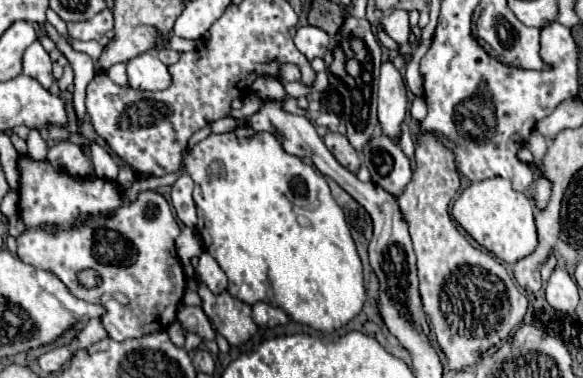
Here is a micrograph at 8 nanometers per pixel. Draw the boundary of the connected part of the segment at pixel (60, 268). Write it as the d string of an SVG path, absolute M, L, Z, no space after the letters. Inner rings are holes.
M20 158L18 162L20 166L20 202L18 202L18 210L20 210L20 218L26 224L26 234L22 234L18 238L18 256L22 262L38 268L38 270L46 270L56 274L66 288L80 300L88 300L88 302L100 302L102 294L124 294L126 296L126 304L118 302L116 298L110 298L104 302L106 306L106 314L102 316L108 324L110 338L114 340L126 340L126 338L138 338L142 334L150 334L154 330L166 330L174 318L176 318L176 306L184 296L184 288L186 288L186 278L184 278L184 270L182 270L182 262L176 254L174 248L174 238L178 238L180 228L170 212L170 206L166 202L164 196L156 194L156 192L144 192L140 194L140 198L130 204L130 206L120 206L122 204L122 194L120 194L120 186L116 182L110 180L80 180L62 172L56 172L50 162L36 162L32 158ZM148 204L154 204L158 208L158 212L148 218L146 210ZM100 212L112 212L112 218L102 218L98 216ZM78 214L94 214L96 218L88 220L88 222L79 223L75 220ZM43 223L55 224L56 230L50 232L42 232ZM82 268L94 268L100 272L102 276L102 286L94 288L94 290L86 290L82 288L78 282L74 284L74 274Z

